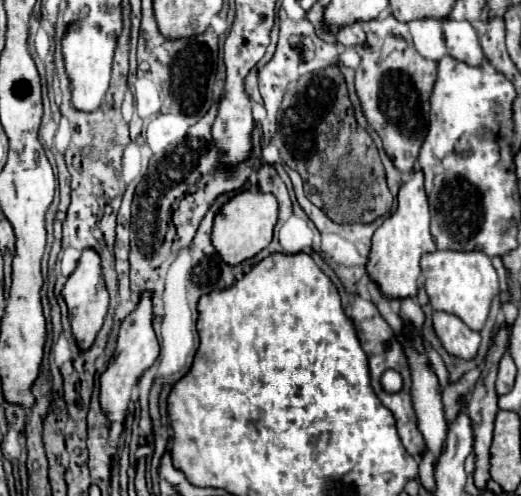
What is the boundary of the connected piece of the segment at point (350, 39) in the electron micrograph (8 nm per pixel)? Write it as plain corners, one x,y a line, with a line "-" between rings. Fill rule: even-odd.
359,22
349,24
349,26
343,26
343,28
337,28
335,30
335,38
343,46
357,46
357,44
363,44
365,42
365,34
363,34

